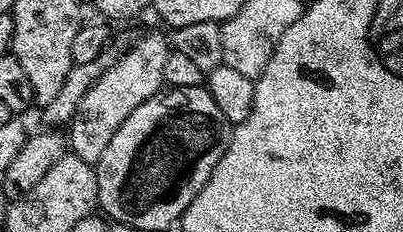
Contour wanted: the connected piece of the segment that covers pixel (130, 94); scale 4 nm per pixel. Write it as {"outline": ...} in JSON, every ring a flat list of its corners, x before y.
{"outline":[[147,32,139,41,132,43,126,50,118,53,116,60,108,63,105,74,85,90,85,98,77,102,69,127,65,132,70,155,81,158,81,162,99,163,101,154,105,154,113,134,121,130,125,118,149,98,153,98,164,87,165,58,169,58,172,49,168,37,159,32]]}

